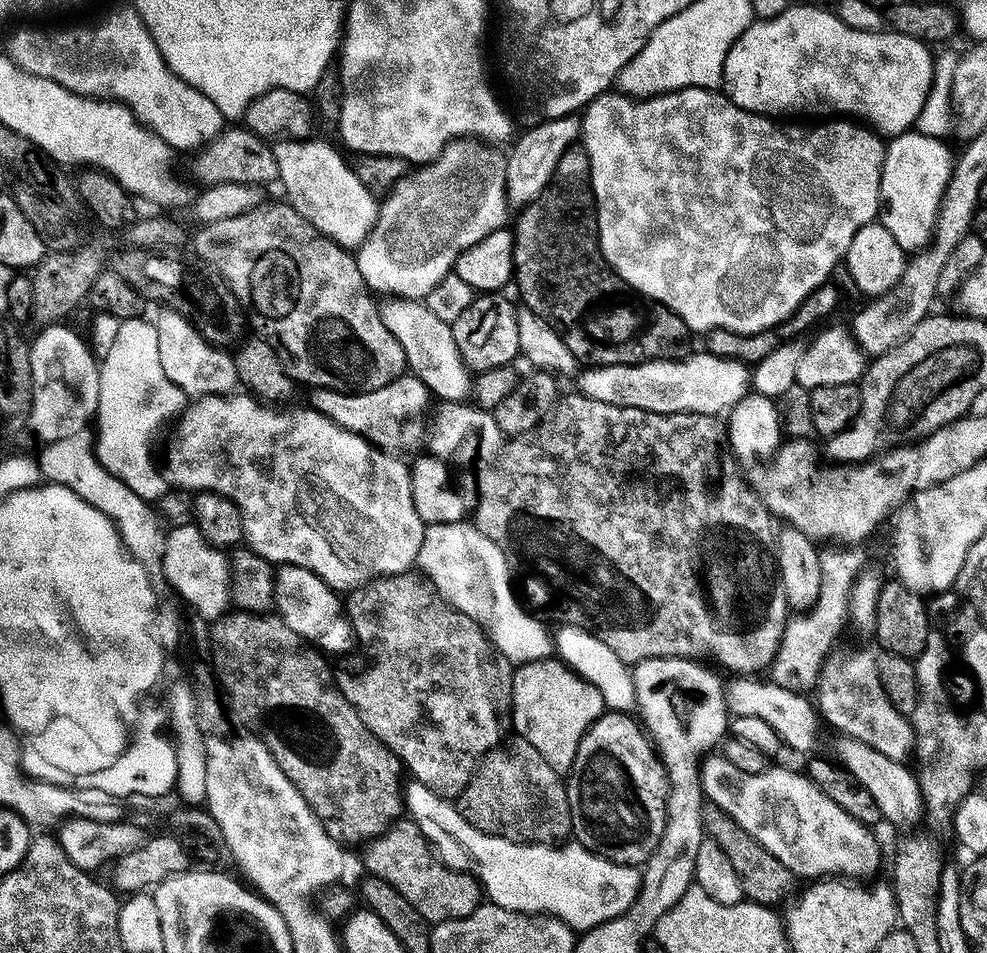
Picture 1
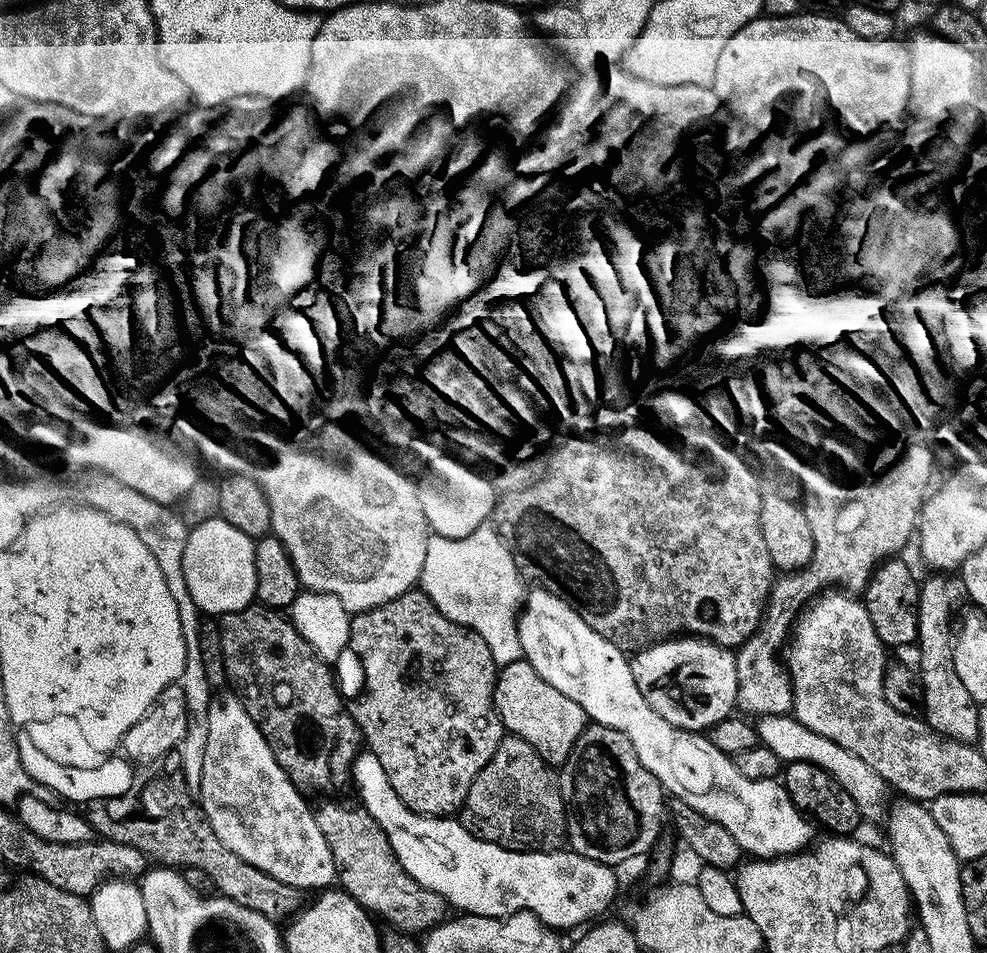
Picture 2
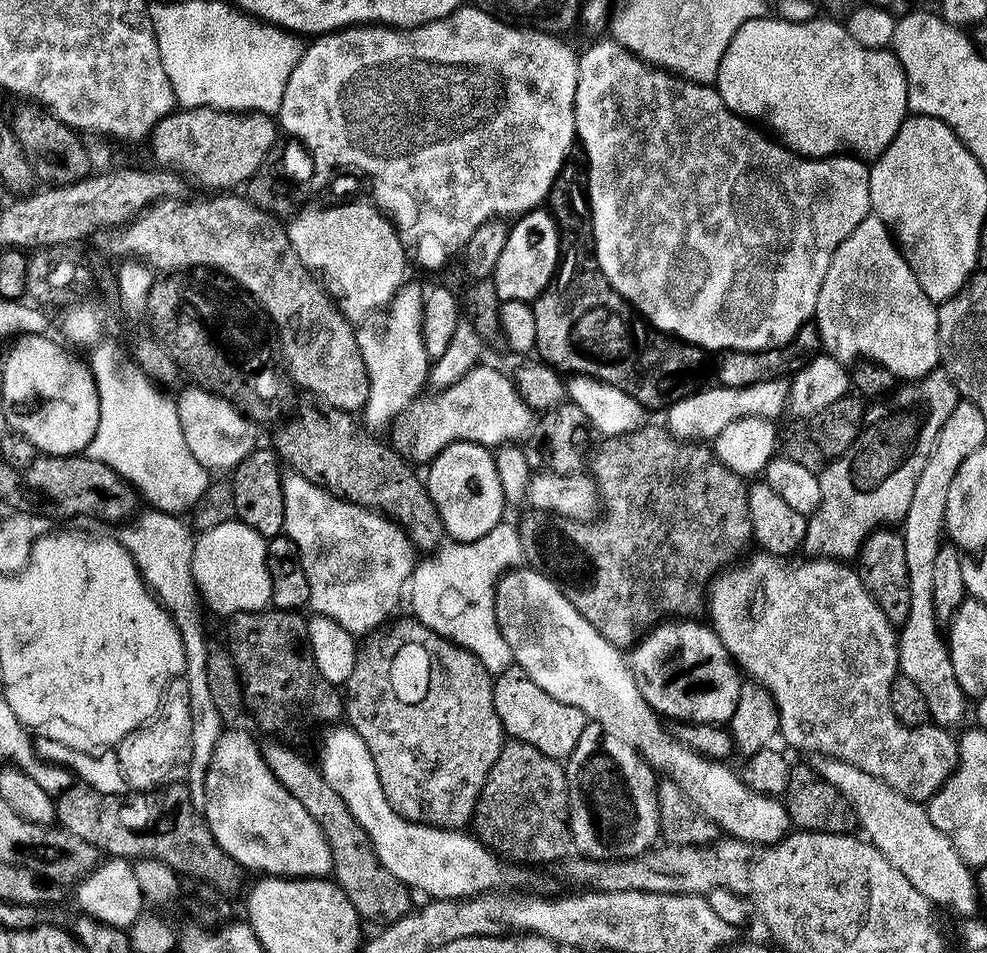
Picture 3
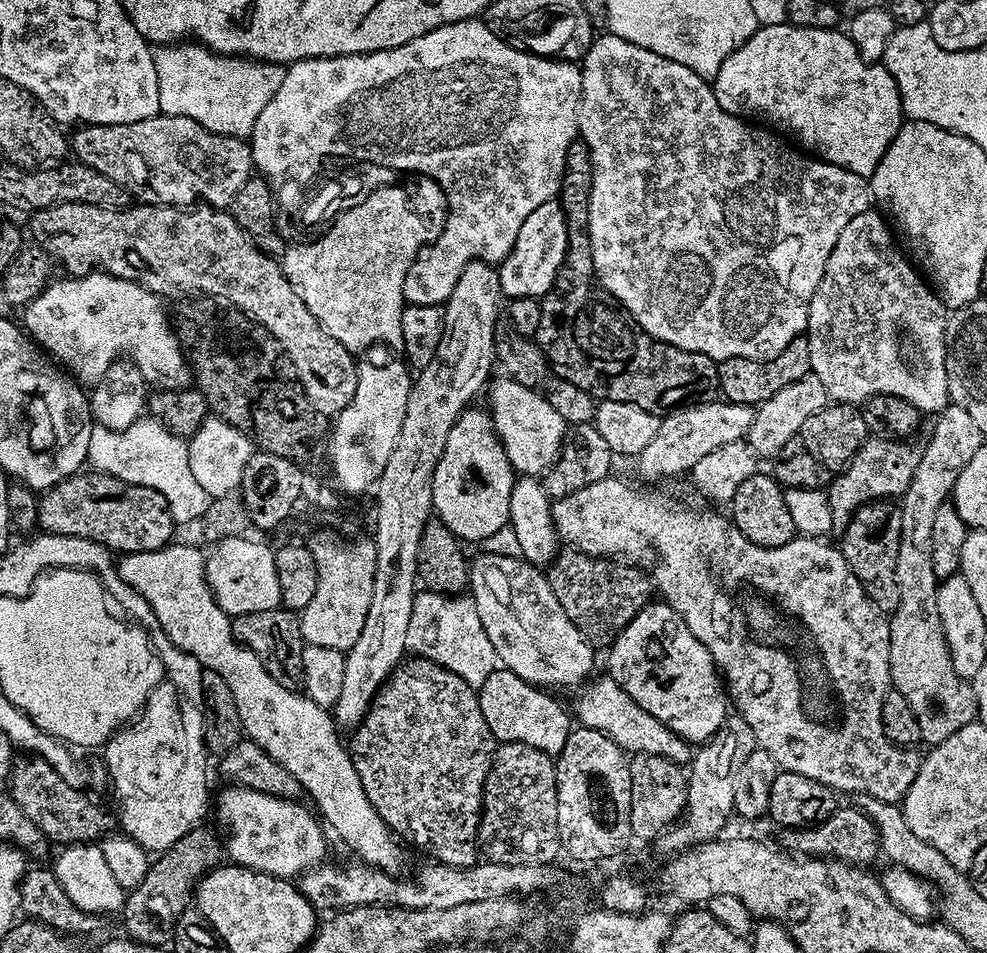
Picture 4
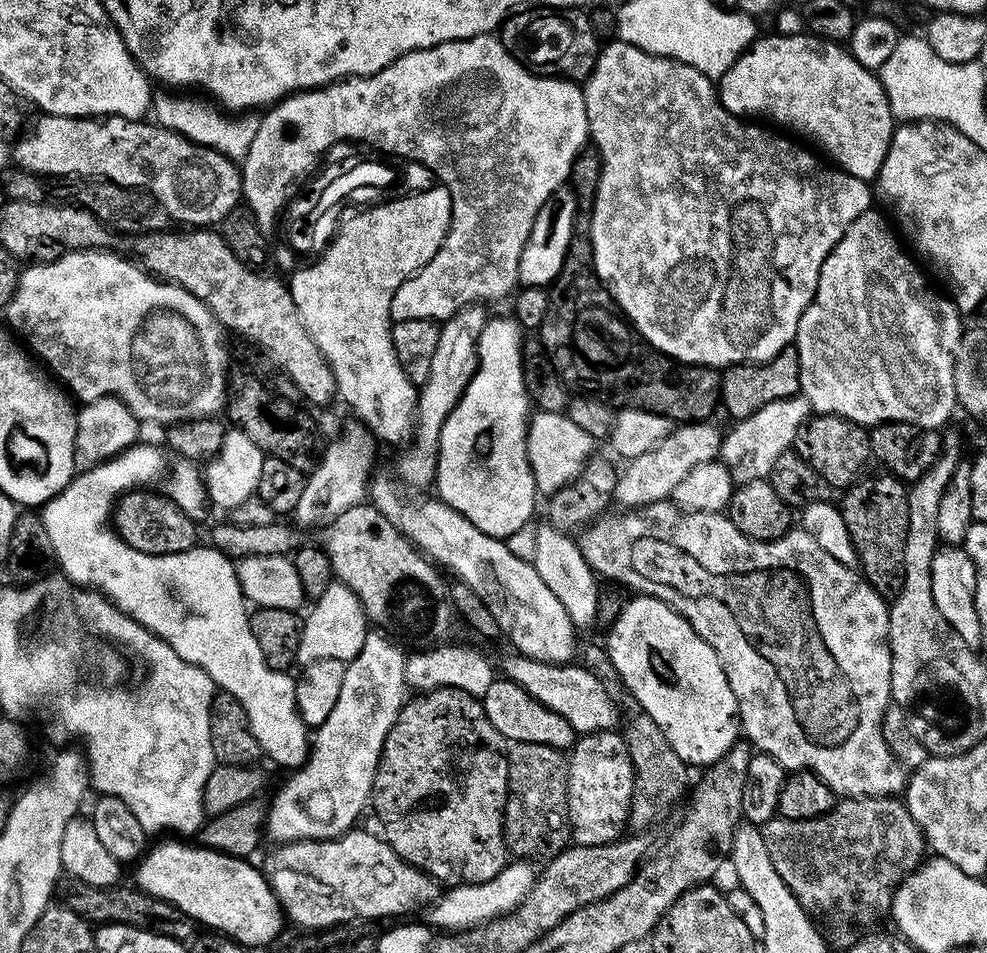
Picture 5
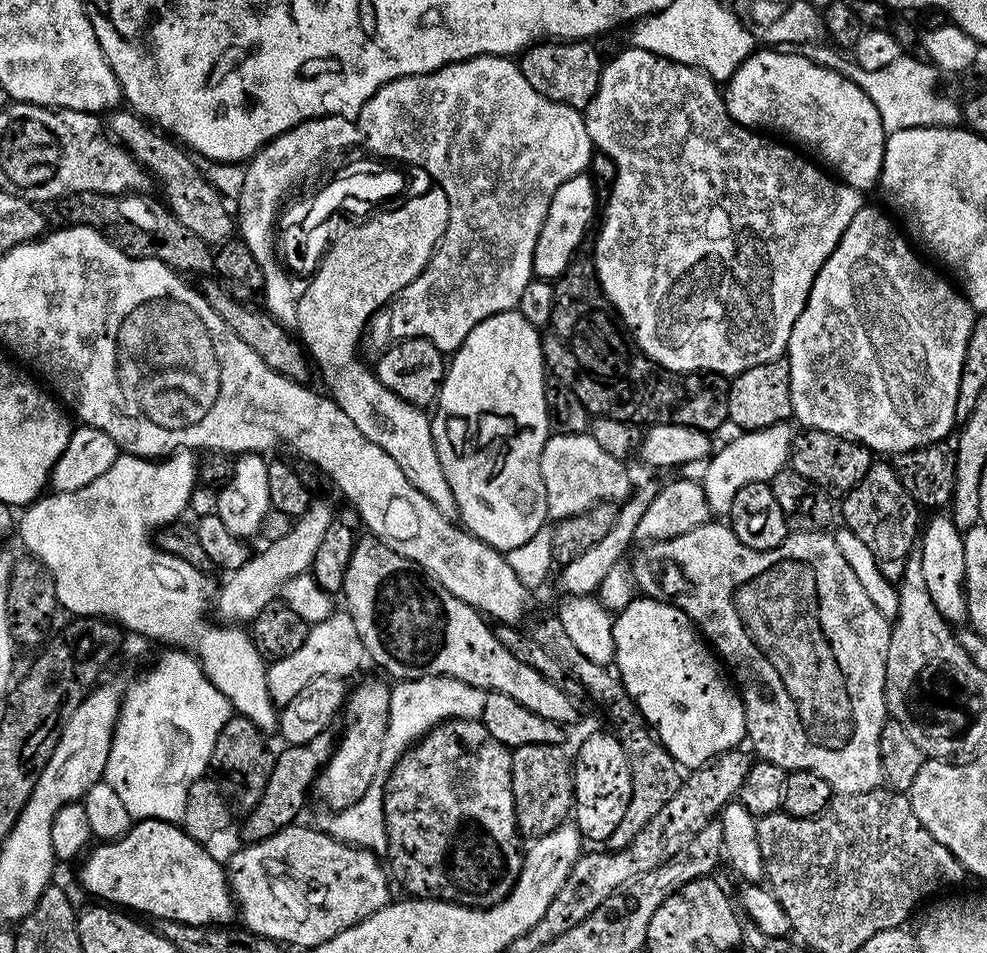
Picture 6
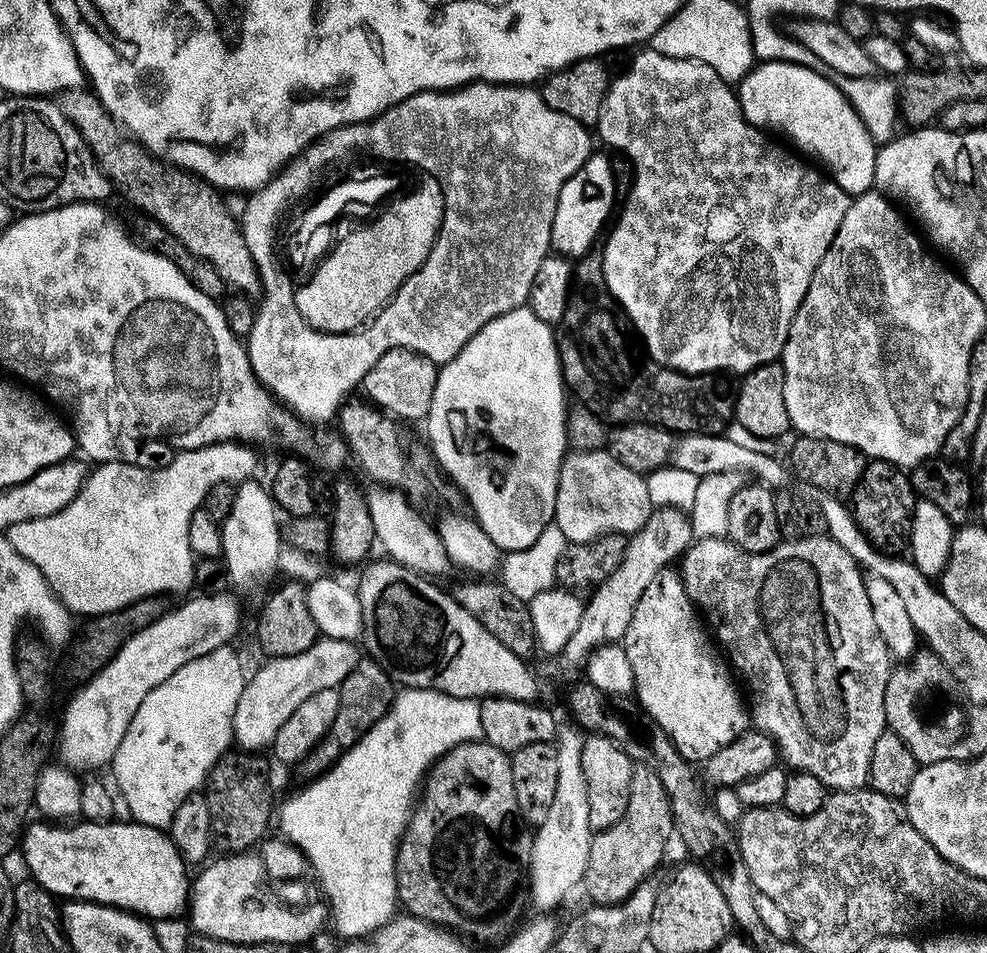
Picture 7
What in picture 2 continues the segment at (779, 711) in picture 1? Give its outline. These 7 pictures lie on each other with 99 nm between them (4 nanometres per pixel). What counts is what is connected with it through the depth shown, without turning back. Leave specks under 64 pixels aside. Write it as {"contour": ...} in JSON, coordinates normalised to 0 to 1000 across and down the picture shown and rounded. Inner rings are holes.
{"contour":[[[802,749],[770,751],[766,760],[766,769],[770,772],[770,781],[784,787],[784,791],[788,791],[791,800],[812,797],[825,800],[825,804],[833,804],[833,808],[837,808],[857,829],[857,833],[865,837],[871,855],[876,861],[897,859],[898,845],[901,843],[901,824],[896,822],[896,817],[886,807],[877,804],[877,800],[873,800],[869,791],[861,791],[857,783],[849,783],[849,779],[841,779],[841,774],[833,774],[833,770],[813,762]]]}

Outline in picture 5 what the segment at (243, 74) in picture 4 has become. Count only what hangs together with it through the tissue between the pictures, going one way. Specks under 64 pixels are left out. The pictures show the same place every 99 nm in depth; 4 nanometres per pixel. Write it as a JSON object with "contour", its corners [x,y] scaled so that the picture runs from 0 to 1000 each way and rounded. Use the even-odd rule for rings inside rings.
{"contour":[[[159,100],[157,102],[157,129],[164,134],[171,134],[180,141],[184,141],[189,147],[196,147],[198,151],[204,151],[207,155],[216,155],[217,158],[223,159],[226,164],[232,164],[237,169],[246,169],[247,163],[253,157],[253,149],[257,149],[257,141],[263,131],[263,127],[258,121],[243,120],[236,124],[214,108],[211,110],[206,109],[203,105],[194,105],[190,102],[194,100],[170,100],[174,101]]]}

